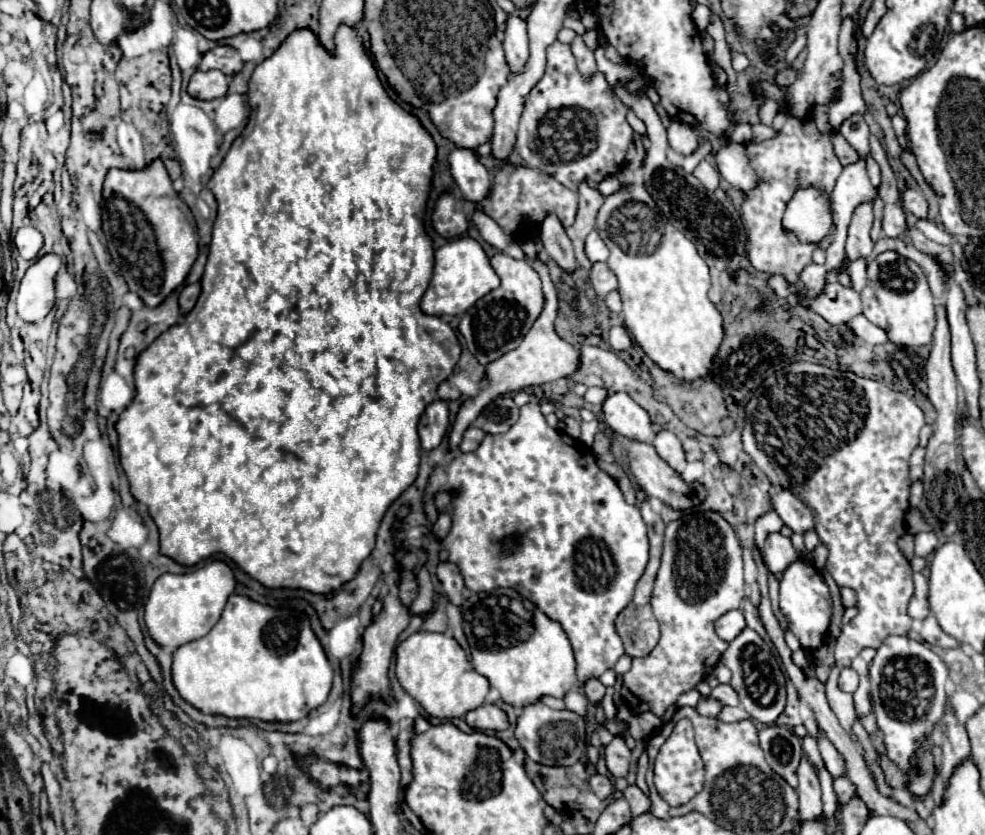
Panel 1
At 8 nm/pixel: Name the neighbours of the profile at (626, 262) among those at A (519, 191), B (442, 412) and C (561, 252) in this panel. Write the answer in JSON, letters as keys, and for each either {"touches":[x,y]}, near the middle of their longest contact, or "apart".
{"A":"apart","B":"apart","C":"apart"}

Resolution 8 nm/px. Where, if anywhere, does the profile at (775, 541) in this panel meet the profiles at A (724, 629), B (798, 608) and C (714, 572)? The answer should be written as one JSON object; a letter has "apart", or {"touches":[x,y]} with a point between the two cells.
{"A":"apart","B":{"touches":[788,565]},"C":"apart"}

